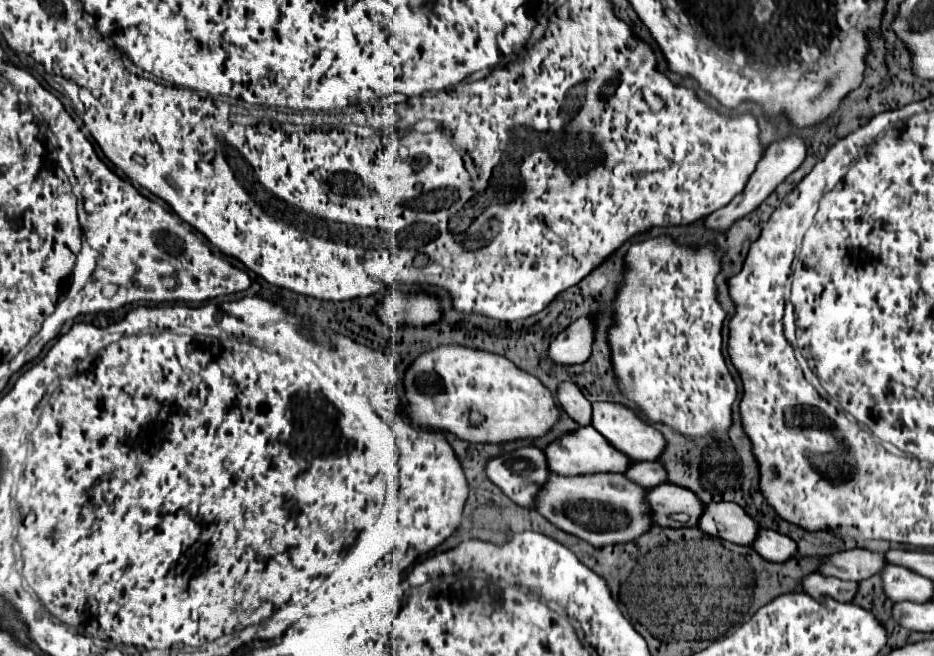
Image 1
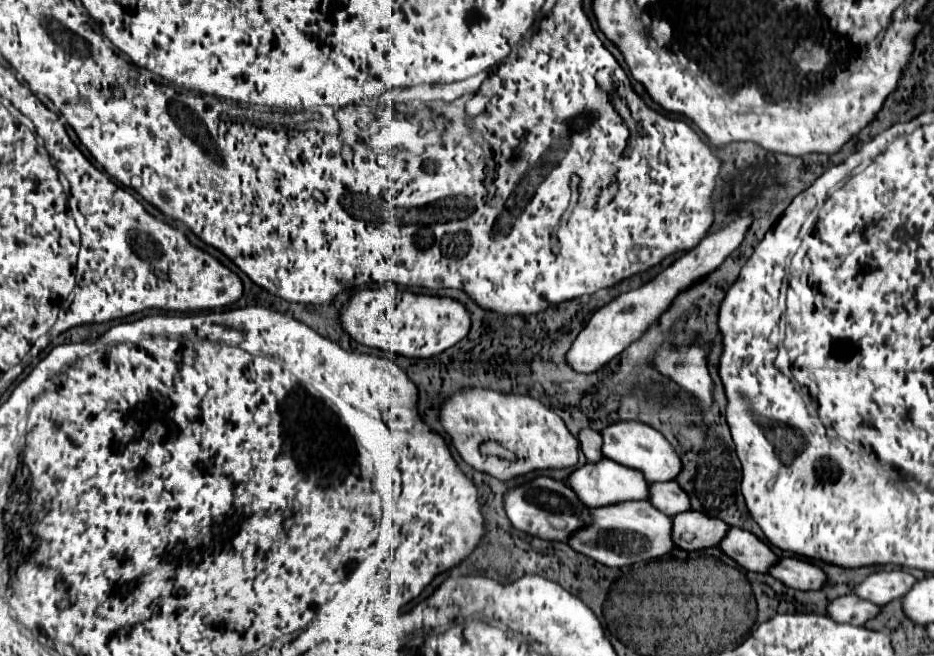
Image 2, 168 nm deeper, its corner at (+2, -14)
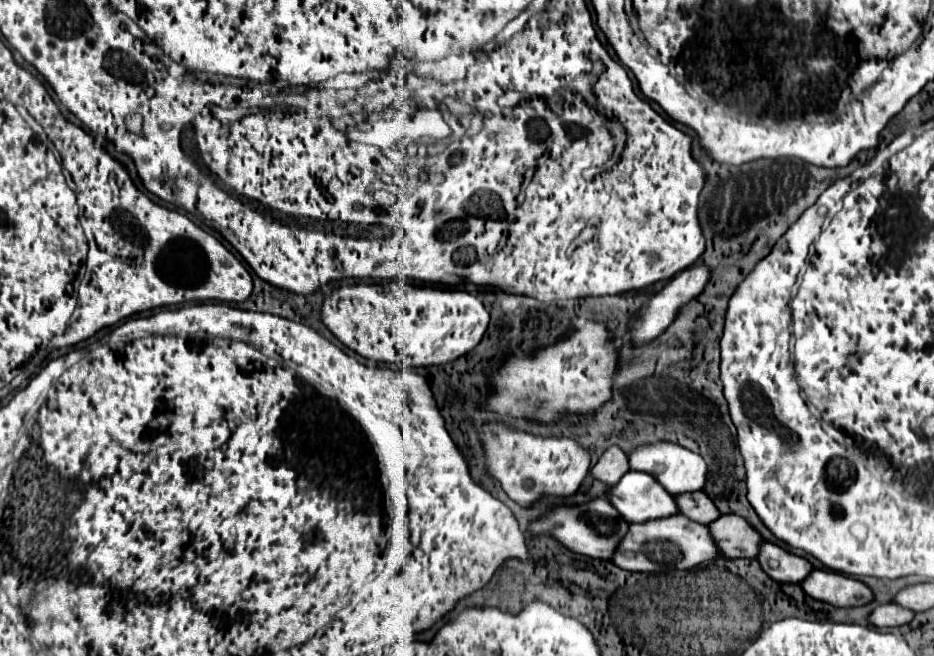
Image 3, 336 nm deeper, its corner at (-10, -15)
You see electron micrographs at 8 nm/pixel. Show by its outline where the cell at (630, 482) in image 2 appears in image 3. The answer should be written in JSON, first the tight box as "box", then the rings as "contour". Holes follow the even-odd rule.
{"box":[606,471,678,523],"contour":[[[628,471],[622,479],[606,489],[608,501],[628,523],[642,523],[678,513],[672,495],[642,471]]]}

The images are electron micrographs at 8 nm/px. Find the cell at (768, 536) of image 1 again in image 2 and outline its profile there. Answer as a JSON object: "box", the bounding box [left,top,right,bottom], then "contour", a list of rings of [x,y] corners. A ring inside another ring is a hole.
{"box":[770,558,826,590],"contour":[[[782,558],[776,566],[772,566],[770,574],[796,590],[820,590],[826,584],[826,574],[822,568],[808,560],[800,558]]]}

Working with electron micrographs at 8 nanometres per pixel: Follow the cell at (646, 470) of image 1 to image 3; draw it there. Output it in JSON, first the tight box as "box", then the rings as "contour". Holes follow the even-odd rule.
{"box":[674,491,720,525],"contour":[[[694,491],[694,493],[686,493],[686,495],[674,495],[674,501],[678,503],[678,513],[686,515],[688,519],[708,525],[714,519],[720,517],[718,509],[714,507],[714,503],[706,497],[704,491]]]}

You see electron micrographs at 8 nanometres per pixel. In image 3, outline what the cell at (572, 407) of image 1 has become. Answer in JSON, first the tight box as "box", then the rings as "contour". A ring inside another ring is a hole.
{"box":[590,447,630,485],"contour":[[[608,447],[606,453],[602,453],[602,457],[598,459],[598,463],[590,469],[590,473],[598,481],[606,485],[614,485],[628,469],[630,467],[628,467],[626,453],[620,447]]]}

